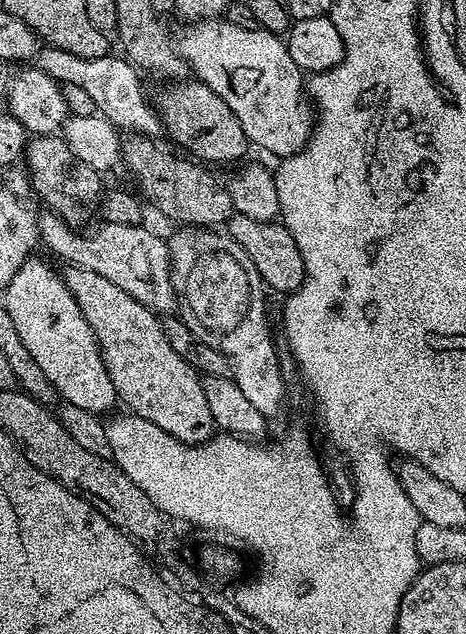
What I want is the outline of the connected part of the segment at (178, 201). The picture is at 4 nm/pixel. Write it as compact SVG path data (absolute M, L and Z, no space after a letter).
M133 133L122 142L121 163L137 182L136 190L142 196L149 195L150 201L167 218L181 223L177 225L188 225L193 229L217 229L228 224L235 213L228 186L222 180L220 183L209 172L212 170L208 166L178 153L168 142L165 144L161 141L157 137Z

